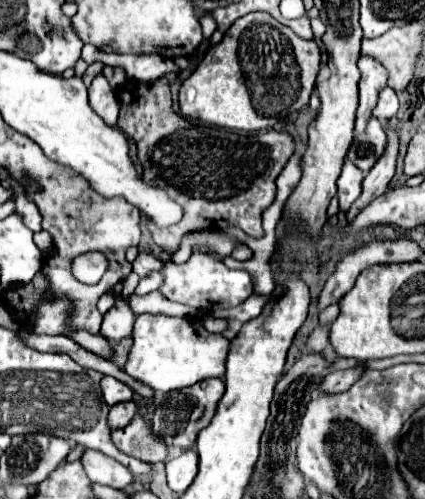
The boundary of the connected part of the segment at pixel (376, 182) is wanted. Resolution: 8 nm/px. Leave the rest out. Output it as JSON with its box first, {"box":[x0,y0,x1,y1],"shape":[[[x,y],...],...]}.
{"box":[348,124,398,220],"shape":[[[384,124],[386,130],[386,148],[384,154],[380,156],[380,160],[372,166],[372,170],[366,174],[364,182],[362,182],[362,194],[360,198],[350,206],[348,210],[348,220],[352,220],[364,206],[368,206],[372,200],[376,200],[378,196],[382,196],[390,184],[390,180],[394,178],[396,172],[396,158],[398,158],[398,134]]]}

